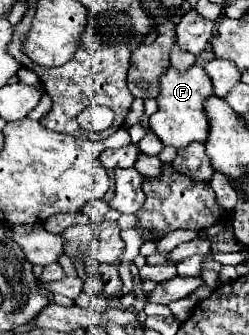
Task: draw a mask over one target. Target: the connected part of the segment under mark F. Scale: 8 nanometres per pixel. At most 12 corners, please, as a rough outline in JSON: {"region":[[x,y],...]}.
{"region":[[199,64],[159,80],[149,118],[163,144],[207,140],[213,84]]}

